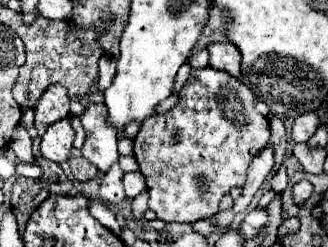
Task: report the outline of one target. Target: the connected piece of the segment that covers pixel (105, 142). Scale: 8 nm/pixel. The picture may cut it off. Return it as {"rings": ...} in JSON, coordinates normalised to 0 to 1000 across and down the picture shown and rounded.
{"rings":[[[274,417],[250,466],[244,490],[262,522],[262,571],[250,595],[250,628],[299,676],[305,700],[323,700],[354,652],[354,522],[323,506],[323,425],[317,417]]]}

